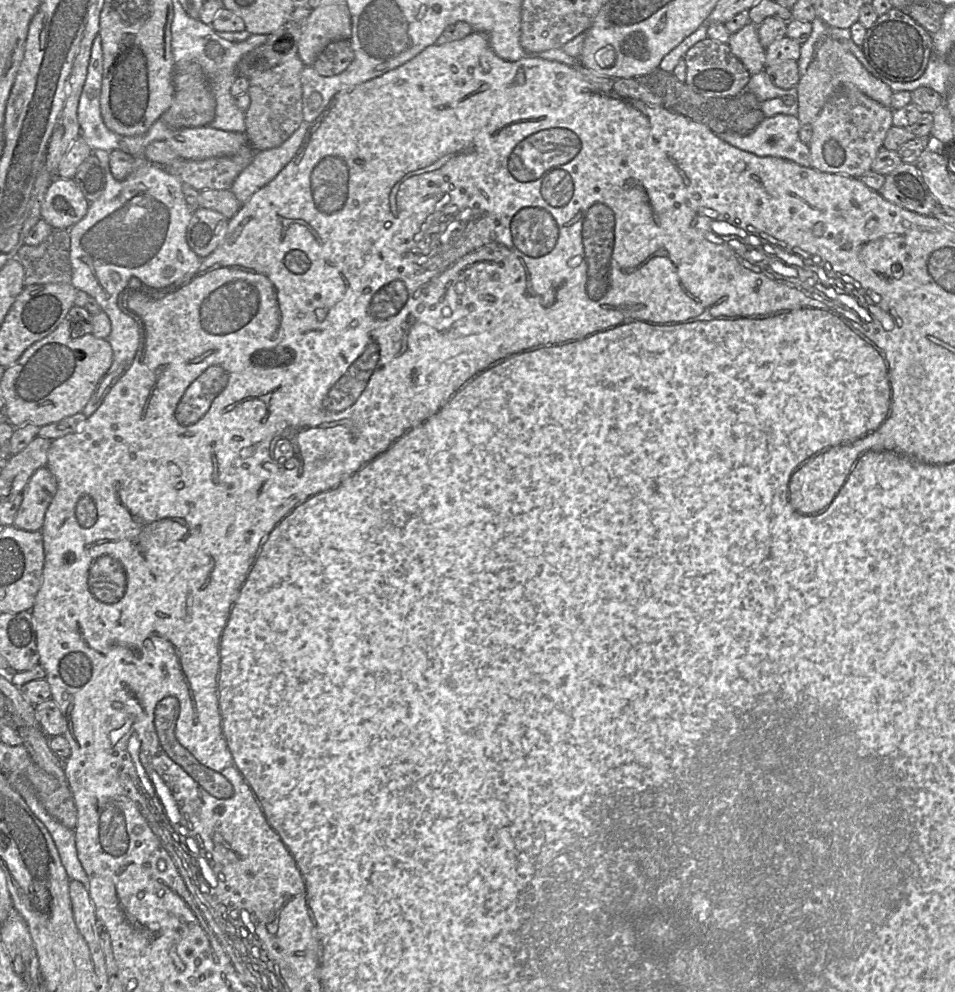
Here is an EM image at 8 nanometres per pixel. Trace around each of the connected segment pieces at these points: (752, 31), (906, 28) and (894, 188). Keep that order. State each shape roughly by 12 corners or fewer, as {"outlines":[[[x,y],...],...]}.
{"outlines":[[[757,25],[731,34],[728,45],[751,75],[765,70]],[[893,7],[867,30],[870,65],[894,82],[925,72],[932,34]],[[901,163],[878,192],[923,216],[938,202],[915,164]]]}

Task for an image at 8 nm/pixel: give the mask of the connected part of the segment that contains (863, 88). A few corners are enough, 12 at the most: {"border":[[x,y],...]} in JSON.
{"border":[[826,36],[797,85],[801,124],[841,86],[891,108],[893,91]]}

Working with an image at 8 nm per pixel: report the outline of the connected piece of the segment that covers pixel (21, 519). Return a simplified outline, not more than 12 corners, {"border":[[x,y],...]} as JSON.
{"border":[[47,467],[21,492],[15,527],[41,530],[57,492]]}

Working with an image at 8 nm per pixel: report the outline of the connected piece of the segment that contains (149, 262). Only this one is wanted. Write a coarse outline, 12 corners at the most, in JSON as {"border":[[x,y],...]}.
{"border":[[144,156],[68,231],[71,284],[111,322],[113,362],[88,418],[130,368],[131,278],[161,289],[203,259],[183,183]]}

